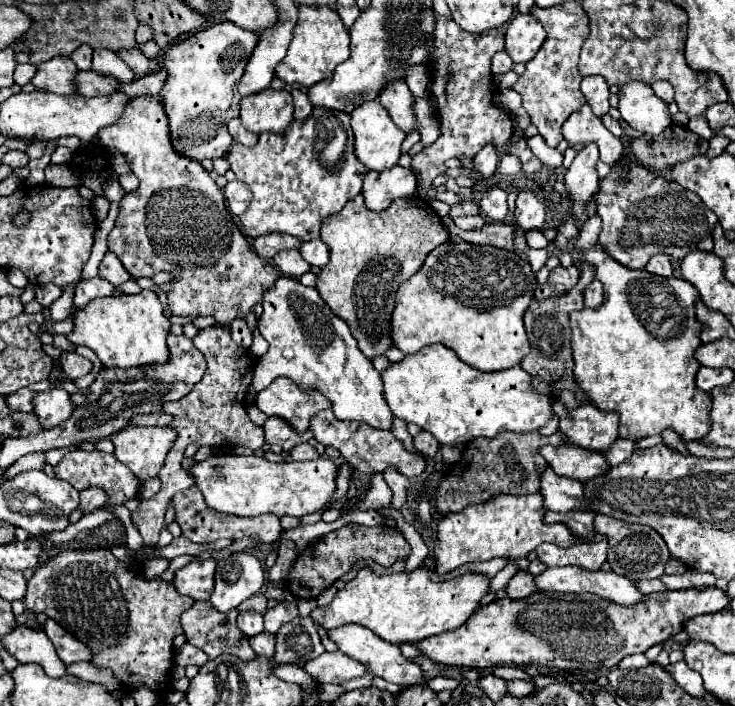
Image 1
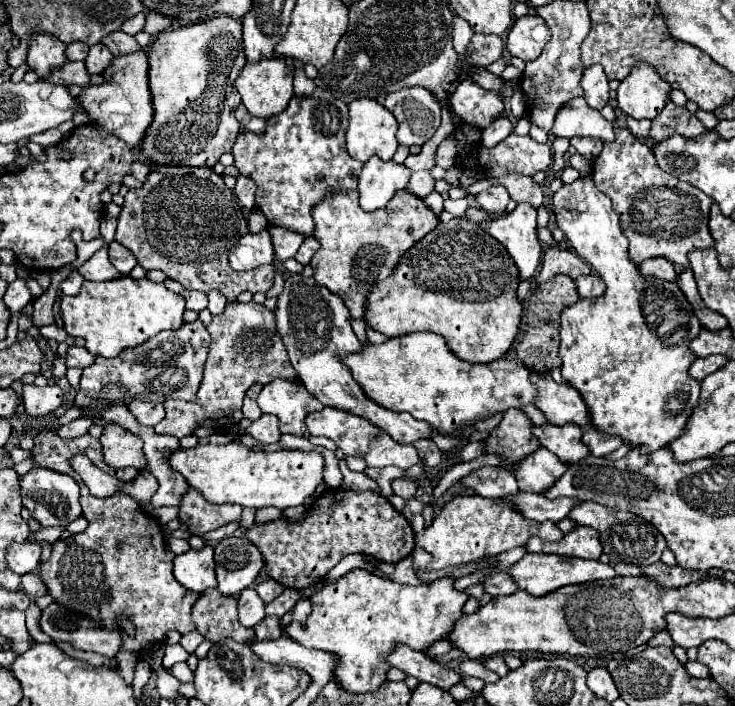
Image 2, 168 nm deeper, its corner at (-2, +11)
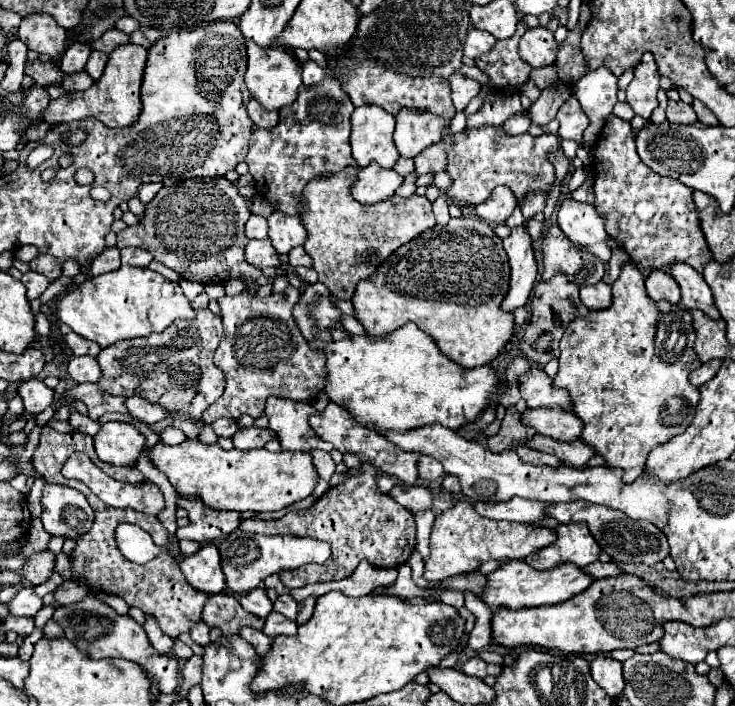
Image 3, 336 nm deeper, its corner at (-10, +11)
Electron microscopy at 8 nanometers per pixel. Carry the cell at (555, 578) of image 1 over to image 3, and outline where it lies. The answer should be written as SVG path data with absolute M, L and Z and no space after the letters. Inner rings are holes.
M512 560L500 566L496 572L488 574L488 586L482 600L490 604L492 612L496 612L500 606L508 606L514 610L522 606L548 606L548 604L560 604L570 600L572 596L584 592L592 582L594 578L586 574L582 568L578 568L576 564L558 564L558 568L538 572L522 560Z

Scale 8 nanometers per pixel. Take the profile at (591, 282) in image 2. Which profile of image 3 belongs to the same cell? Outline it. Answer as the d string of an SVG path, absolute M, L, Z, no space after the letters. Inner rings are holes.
M598 282L592 286L582 286L580 288L580 300L586 304L588 310L602 310L612 304L612 290L610 284Z

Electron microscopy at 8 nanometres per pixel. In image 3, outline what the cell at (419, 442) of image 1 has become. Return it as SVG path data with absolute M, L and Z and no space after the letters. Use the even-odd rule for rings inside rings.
M420 456L418 460L418 474L422 480L438 480L444 474L442 464L438 464L438 460L432 460L432 456Z

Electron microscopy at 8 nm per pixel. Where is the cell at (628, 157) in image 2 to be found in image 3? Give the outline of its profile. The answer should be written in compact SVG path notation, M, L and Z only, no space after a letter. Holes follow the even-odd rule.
M616 114L608 116L606 128L600 132L600 138L594 148L594 194L596 206L606 214L608 234L630 254L630 258L644 268L666 268L676 262L692 266L696 272L702 272L704 264L712 260L710 248L706 248L706 238L698 226L698 210L694 208L692 190L670 176L658 176L652 172L638 156L634 148L634 132L628 120L618 118Z

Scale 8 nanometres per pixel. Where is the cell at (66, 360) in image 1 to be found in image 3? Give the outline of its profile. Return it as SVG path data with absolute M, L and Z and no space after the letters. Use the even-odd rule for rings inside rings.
M74 356L68 362L68 374L74 382L82 384L82 382L98 382L98 376L102 372L94 356Z

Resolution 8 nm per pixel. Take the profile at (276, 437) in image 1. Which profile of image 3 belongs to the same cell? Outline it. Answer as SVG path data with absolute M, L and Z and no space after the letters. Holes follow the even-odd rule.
M246 428L246 430L238 430L232 440L234 440L234 448L240 450L252 450L252 448L262 448L266 442L270 442L272 438L276 438L274 430L270 428Z

